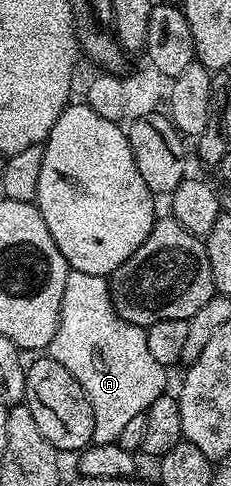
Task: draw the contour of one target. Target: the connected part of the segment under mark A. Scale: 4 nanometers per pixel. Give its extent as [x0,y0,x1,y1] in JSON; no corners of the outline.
[47,270,166,445]

